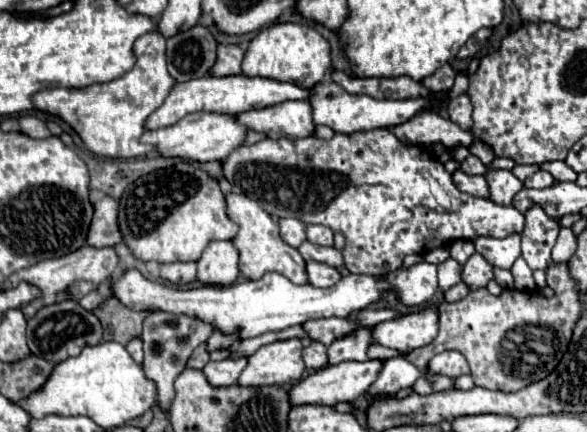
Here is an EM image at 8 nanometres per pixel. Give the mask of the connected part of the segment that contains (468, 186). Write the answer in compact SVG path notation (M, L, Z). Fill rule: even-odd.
M461 169L453 171L453 183L457 185L457 189L465 191L465 193L473 193L477 197L487 197L487 181L483 175L465 175Z

